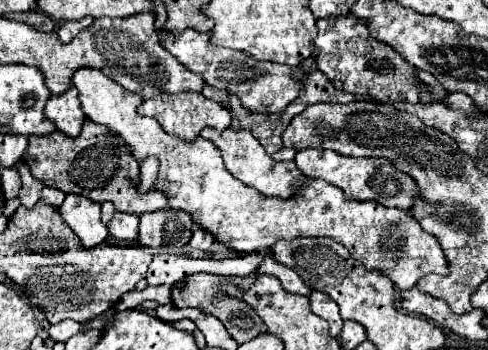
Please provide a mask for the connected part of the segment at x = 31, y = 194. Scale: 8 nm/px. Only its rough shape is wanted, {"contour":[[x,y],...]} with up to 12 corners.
{"contour":[[25,163],[19,165],[23,187],[19,201],[31,209],[39,201],[43,183],[29,173]]}

